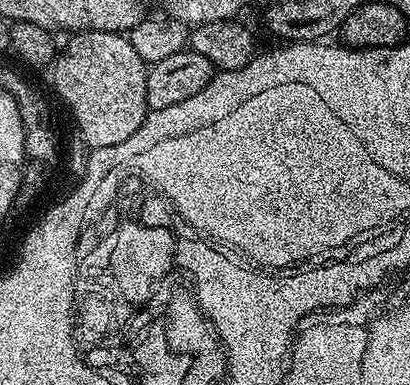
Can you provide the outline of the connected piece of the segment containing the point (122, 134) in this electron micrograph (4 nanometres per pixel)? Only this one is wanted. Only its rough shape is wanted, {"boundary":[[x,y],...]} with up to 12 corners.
{"boundary":[[83,30],[54,87],[90,148],[149,112],[148,64],[125,34]]}

